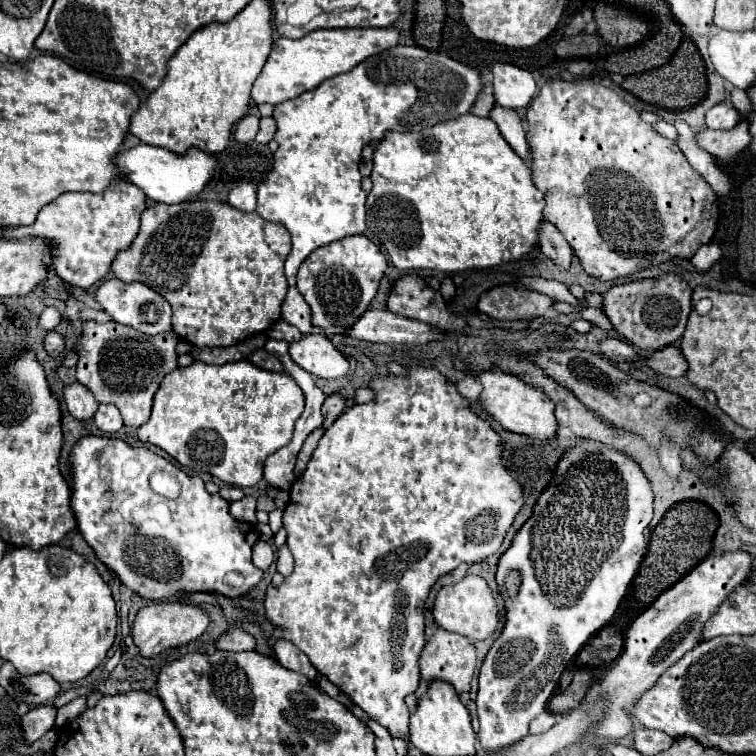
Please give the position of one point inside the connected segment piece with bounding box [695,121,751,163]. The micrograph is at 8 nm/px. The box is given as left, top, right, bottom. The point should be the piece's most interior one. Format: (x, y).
(726, 144)

